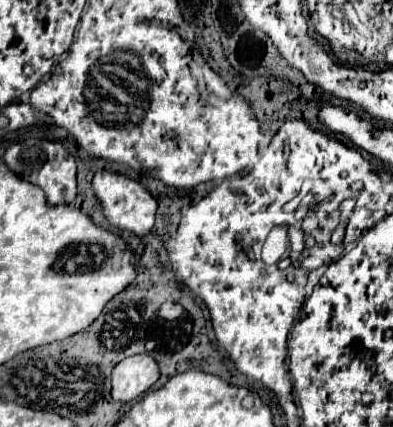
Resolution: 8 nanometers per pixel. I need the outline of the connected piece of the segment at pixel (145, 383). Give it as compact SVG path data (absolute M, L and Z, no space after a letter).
M132 355L120 361L112 371L112 397L116 401L134 401L158 381L158 363L150 355Z

